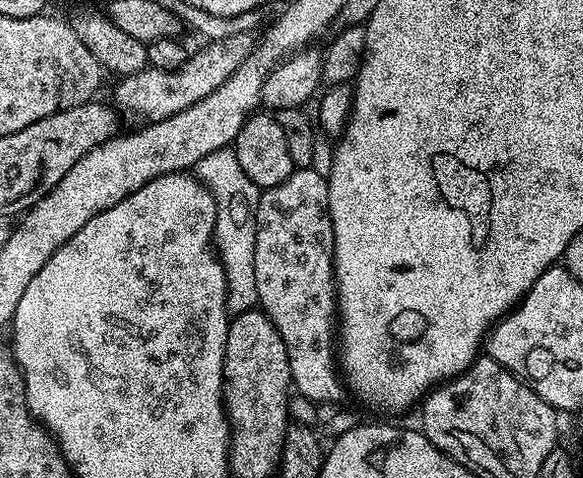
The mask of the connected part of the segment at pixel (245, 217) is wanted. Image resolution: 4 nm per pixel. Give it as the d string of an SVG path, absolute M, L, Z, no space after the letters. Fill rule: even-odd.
M231 147L218 150L214 154L206 154L197 162L195 175L202 183L208 185L216 203L216 235L214 247L224 265L226 282L228 283L229 313L246 312L257 307L258 282L254 282L254 242L256 241L256 207L260 201L261 189L257 188L250 178L238 166L238 158ZM240 184L252 192L252 200L248 200L248 192L240 192Z

